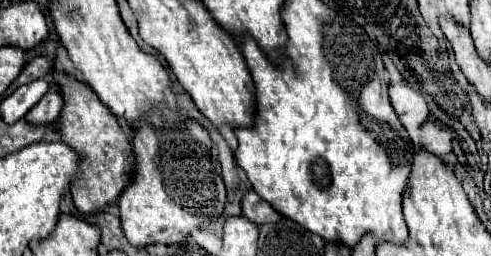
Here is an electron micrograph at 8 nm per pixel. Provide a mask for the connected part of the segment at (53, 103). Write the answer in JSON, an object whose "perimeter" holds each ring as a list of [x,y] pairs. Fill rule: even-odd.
{"perimeter":[[[54,80],[50,84],[50,90],[46,92],[46,96],[42,96],[42,100],[26,114],[26,120],[30,124],[50,124],[60,116],[62,106],[64,106],[64,98],[60,94],[58,82]]]}

